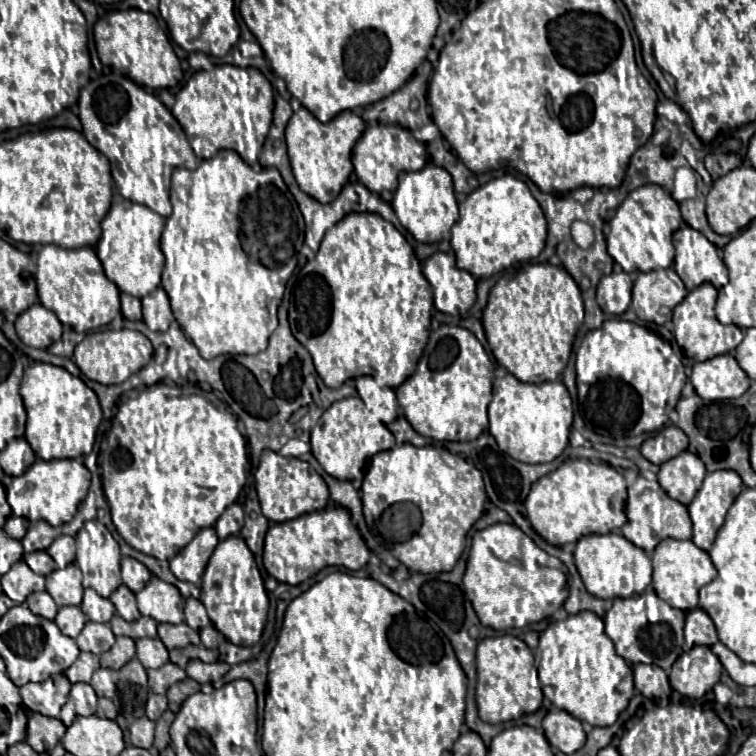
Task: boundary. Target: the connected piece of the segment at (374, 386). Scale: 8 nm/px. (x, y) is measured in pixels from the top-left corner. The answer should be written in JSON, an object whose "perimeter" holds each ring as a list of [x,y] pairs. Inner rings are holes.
{"perimeter":[[[358,377],[356,379],[356,391],[358,397],[366,403],[366,407],[382,421],[382,423],[392,423],[400,415],[400,407],[396,401],[394,389],[380,385],[374,377]]]}

